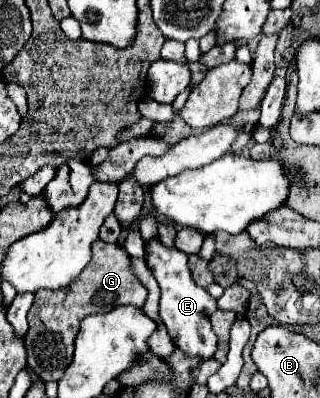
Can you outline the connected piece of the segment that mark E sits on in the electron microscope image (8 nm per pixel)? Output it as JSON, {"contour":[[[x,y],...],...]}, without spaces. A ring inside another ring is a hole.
{"contour":[[[159,236],[145,242],[145,248],[149,248],[149,256],[145,256],[145,264],[153,272],[155,280],[159,282],[159,288],[161,288],[159,316],[163,318],[171,338],[189,356],[203,356],[205,360],[213,358],[213,352],[217,350],[217,336],[211,330],[209,316],[217,310],[217,302],[211,298],[211,294],[205,288],[199,288],[193,282],[191,272],[187,268],[185,252],[163,246]]]}

